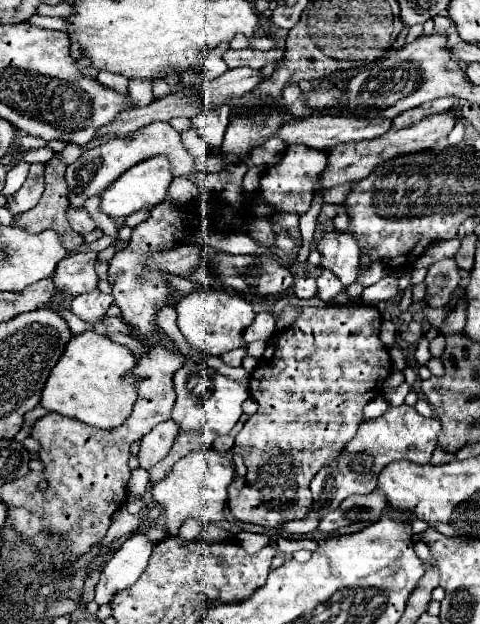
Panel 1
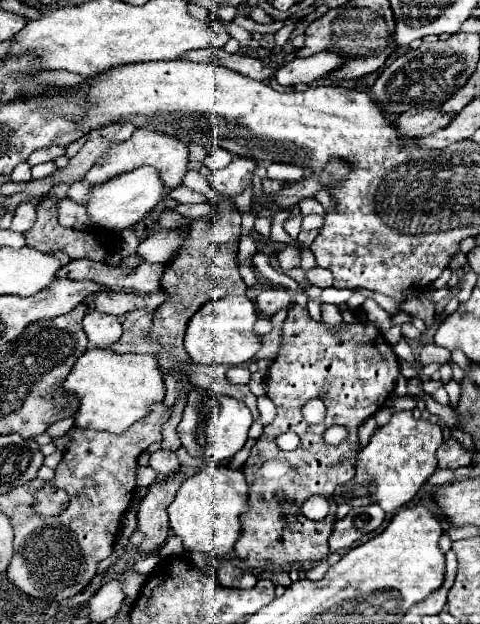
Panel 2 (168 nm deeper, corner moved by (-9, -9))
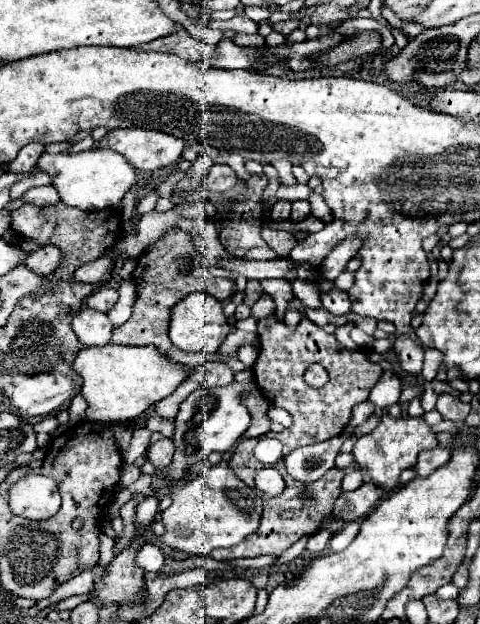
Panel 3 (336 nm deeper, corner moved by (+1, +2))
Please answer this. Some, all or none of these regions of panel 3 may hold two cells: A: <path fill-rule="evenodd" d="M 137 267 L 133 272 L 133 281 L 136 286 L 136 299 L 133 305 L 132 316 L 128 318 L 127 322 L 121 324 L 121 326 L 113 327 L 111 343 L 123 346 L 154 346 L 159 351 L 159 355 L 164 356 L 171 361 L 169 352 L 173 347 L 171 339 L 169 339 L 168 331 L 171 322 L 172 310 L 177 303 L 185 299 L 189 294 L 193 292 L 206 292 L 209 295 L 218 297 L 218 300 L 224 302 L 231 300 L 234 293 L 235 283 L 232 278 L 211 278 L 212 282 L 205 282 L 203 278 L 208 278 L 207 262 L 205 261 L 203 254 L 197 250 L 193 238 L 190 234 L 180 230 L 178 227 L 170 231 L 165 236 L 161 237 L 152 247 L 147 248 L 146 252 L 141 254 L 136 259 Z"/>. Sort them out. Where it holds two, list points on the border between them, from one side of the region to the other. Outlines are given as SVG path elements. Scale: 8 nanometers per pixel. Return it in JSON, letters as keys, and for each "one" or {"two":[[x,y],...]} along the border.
{"A":"one"}

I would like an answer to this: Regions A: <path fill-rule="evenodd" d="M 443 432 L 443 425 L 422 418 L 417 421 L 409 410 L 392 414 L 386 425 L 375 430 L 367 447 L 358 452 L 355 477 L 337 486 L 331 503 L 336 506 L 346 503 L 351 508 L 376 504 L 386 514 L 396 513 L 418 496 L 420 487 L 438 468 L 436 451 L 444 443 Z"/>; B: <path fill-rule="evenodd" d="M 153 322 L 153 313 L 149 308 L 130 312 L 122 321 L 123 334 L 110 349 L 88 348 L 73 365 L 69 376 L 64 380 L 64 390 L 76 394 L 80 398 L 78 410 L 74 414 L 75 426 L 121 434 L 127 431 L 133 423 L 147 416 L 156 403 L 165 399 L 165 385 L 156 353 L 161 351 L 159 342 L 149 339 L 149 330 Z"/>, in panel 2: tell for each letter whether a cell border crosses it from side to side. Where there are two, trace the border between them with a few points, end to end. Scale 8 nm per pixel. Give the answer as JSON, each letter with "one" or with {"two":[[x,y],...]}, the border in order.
{"A":"one","B":{"two":[[110,347],[112,350],[120,353],[134,352],[155,355]]}}

